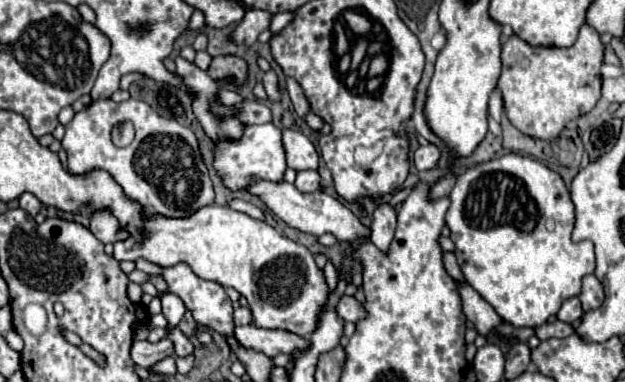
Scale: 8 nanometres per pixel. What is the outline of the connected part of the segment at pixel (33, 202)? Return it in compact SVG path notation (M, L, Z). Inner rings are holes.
M22 193L18 201L20 201L20 207L22 207L26 213L30 213L32 217L38 215L38 211L40 211L40 201L38 201L32 193Z

